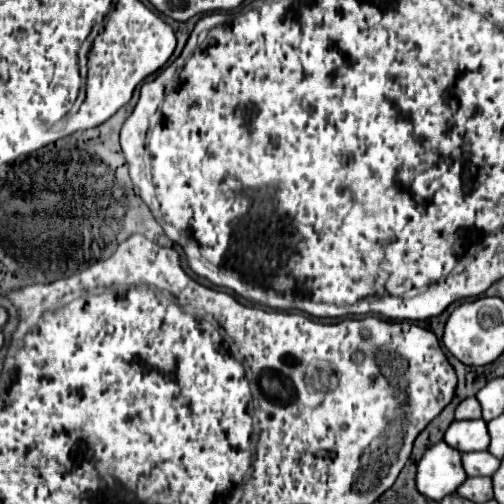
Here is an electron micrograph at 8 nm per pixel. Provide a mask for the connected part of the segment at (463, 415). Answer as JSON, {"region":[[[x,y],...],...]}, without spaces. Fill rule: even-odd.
{"region":[[[468,398],[460,402],[460,406],[456,408],[456,420],[476,420],[476,418],[482,418],[480,402],[476,398]]]}

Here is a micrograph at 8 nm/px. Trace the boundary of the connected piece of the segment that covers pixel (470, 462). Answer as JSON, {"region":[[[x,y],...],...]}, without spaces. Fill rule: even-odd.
{"region":[[[468,452],[462,456],[464,470],[468,476],[494,476],[500,468],[500,460],[490,452]]]}

